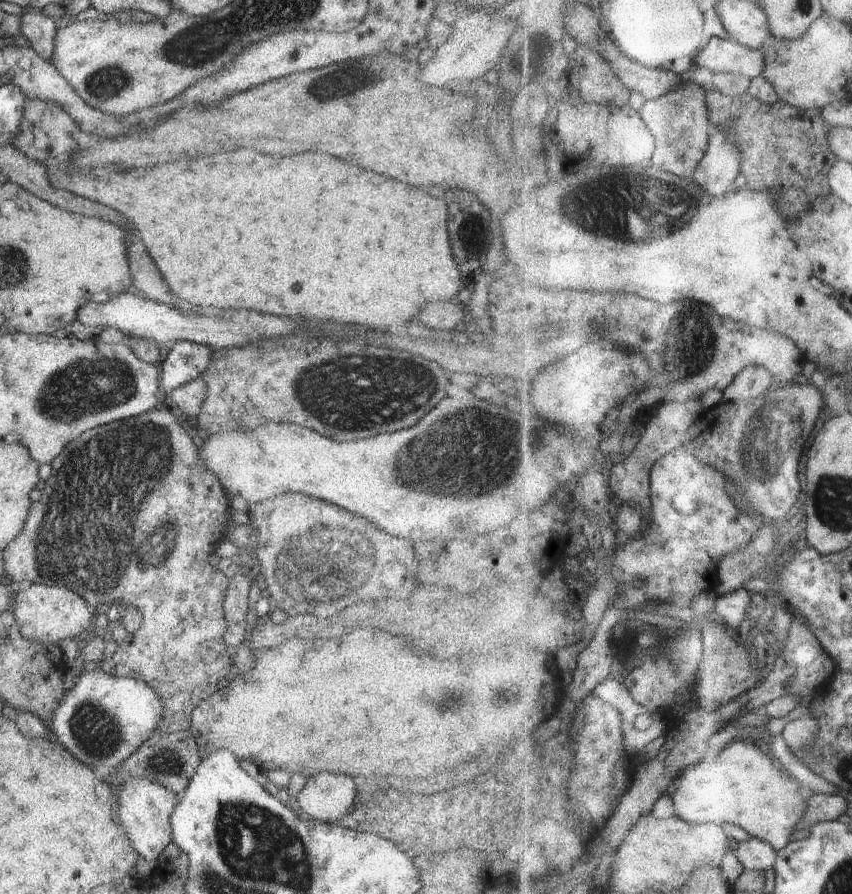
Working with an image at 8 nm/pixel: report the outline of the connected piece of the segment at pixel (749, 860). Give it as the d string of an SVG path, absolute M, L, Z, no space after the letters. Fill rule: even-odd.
M751 837L750 840L739 843L738 856L744 862L745 869L774 869L778 860L778 851L769 842L761 838Z

